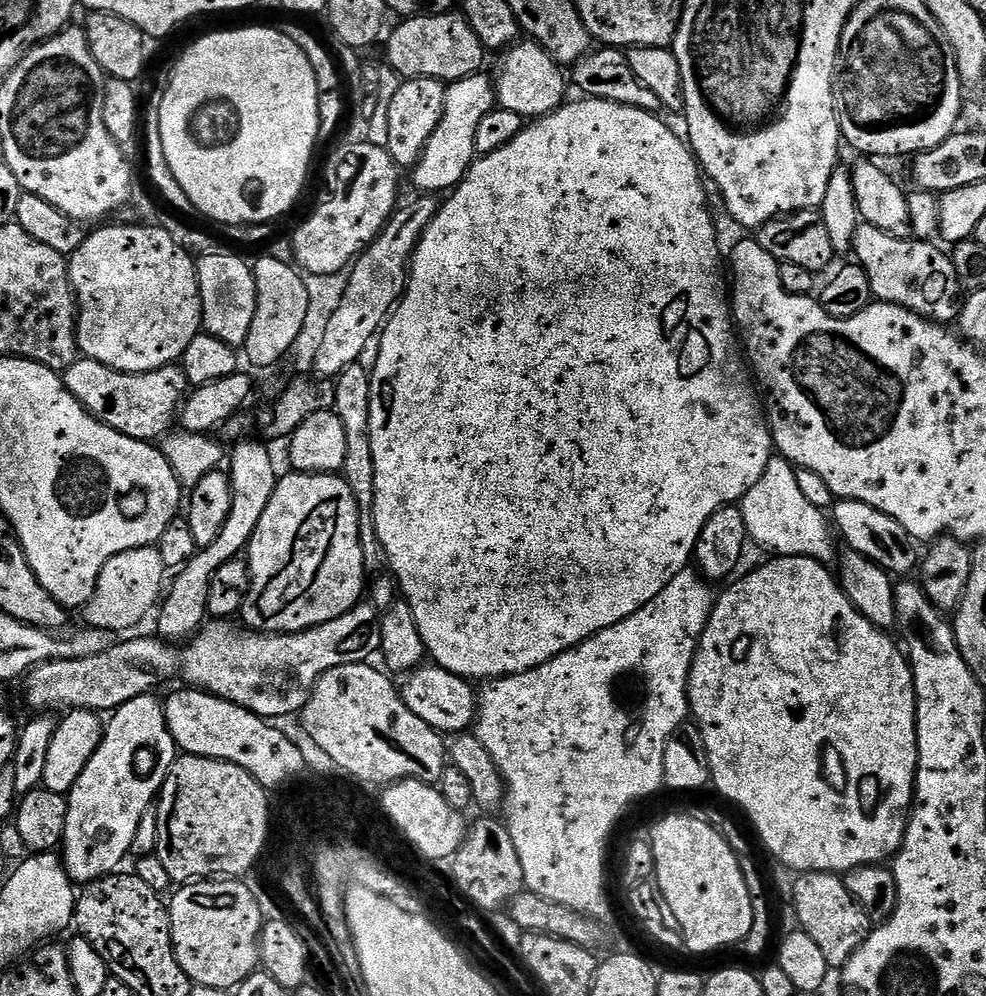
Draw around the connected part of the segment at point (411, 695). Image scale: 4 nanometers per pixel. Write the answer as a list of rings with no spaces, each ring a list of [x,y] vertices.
[[[424,662],[403,677],[404,684],[399,685],[400,696],[426,722],[426,726],[441,734],[467,732],[473,727],[478,707],[478,692],[464,677],[445,668],[439,668],[434,662]]]

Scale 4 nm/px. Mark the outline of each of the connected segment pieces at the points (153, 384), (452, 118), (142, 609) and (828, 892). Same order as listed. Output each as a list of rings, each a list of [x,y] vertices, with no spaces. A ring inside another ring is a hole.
[[[78,358],[62,375],[70,394],[95,420],[130,438],[149,442],[163,437],[177,423],[178,409],[190,388],[183,367],[176,364],[149,372],[119,372],[97,360]]]
[[[485,74],[467,76],[453,80],[444,89],[444,113],[430,138],[426,142],[420,160],[411,169],[410,176],[424,194],[447,193],[456,187],[477,159],[476,135],[478,122],[497,107],[493,77]]]
[[[156,546],[126,550],[110,558],[104,563],[104,569],[96,580],[96,589],[82,609],[85,622],[104,632],[124,632],[134,627],[152,607],[152,611],[157,607],[165,587],[164,575],[166,569],[162,554]]]
[[[801,872],[795,879],[792,884],[792,904],[796,907],[799,931],[805,932],[820,947],[829,969],[843,969],[872,933],[874,925],[871,918],[866,910],[862,910],[862,906],[858,906],[837,873]]]

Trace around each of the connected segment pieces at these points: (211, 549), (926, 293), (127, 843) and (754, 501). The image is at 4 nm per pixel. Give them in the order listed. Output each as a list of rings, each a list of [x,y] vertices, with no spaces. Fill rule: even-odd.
[[[248,438],[237,443],[233,448],[236,449],[233,452],[231,449],[230,452],[230,464],[232,460],[230,514],[226,518],[218,538],[214,538],[214,542],[210,542],[210,546],[199,549],[196,555],[175,573],[176,581],[173,582],[172,589],[170,589],[170,584],[158,608],[160,617],[157,618],[156,624],[160,627],[159,635],[169,642],[187,641],[205,623],[208,616],[210,582],[214,578],[218,566],[237,559],[247,549],[254,530],[258,526],[258,518],[262,518],[262,510],[266,510],[276,489],[278,471],[276,472],[275,466],[272,465],[272,456],[268,453],[266,445]]]
[[[861,223],[852,239],[855,263],[866,270],[877,301],[909,308],[937,324],[951,325],[959,317],[962,289],[954,274],[951,255],[939,252],[935,243],[909,238],[899,240],[874,226]]]
[[[145,694],[136,696],[130,702],[126,702],[120,708],[115,709],[107,717],[106,723],[103,725],[104,739],[100,741],[98,750],[94,750],[94,754],[90,758],[90,762],[86,762],[86,770],[82,770],[82,774],[78,778],[78,782],[74,782],[71,792],[67,793],[67,806],[65,816],[64,834],[62,839],[62,847],[64,846],[64,854],[62,853],[62,861],[66,874],[69,878],[80,886],[87,886],[100,879],[101,876],[110,876],[117,871],[116,868],[123,862],[132,852],[132,843],[134,842],[134,834],[138,834],[138,822],[142,822],[142,814],[146,814],[153,807],[154,801],[159,797],[160,787],[164,785],[164,780],[168,776],[168,771],[172,769],[175,762],[178,749],[174,738],[168,732],[168,724],[164,721],[164,704],[155,700],[155,695]]]
[[[773,455],[762,478],[754,482],[744,499],[739,501],[740,513],[744,516],[746,530],[753,545],[777,556],[805,556],[828,566],[837,559],[838,547],[832,541],[834,528],[829,517],[820,513],[820,508],[804,493],[797,469],[783,456]]]

